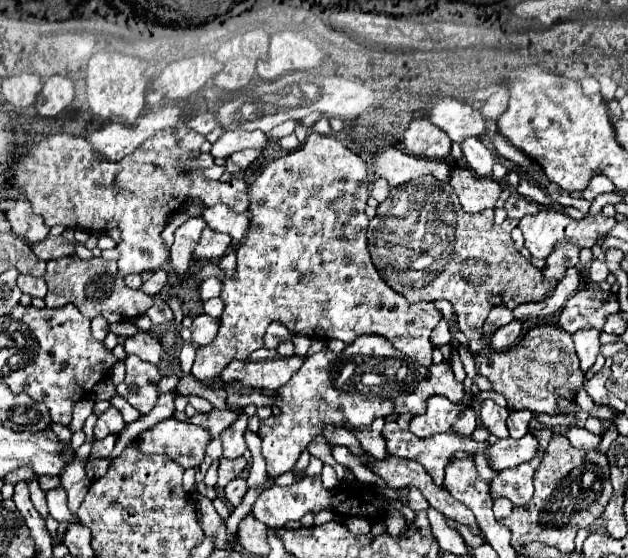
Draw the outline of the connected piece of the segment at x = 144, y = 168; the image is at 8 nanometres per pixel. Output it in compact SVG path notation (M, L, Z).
M186 123L158 131L142 143L132 155L122 161L106 161L88 145L84 137L56 133L34 143L16 163L16 181L26 193L36 215L44 217L46 225L78 227L88 231L120 229L122 241L118 243L118 273L144 273L160 269L170 253L162 245L162 229L166 215L178 211L190 197L204 199L204 205L224 203L236 213L248 213L248 185L244 179L230 183L208 181L200 171L184 173L178 163L194 159L204 135L194 133Z

